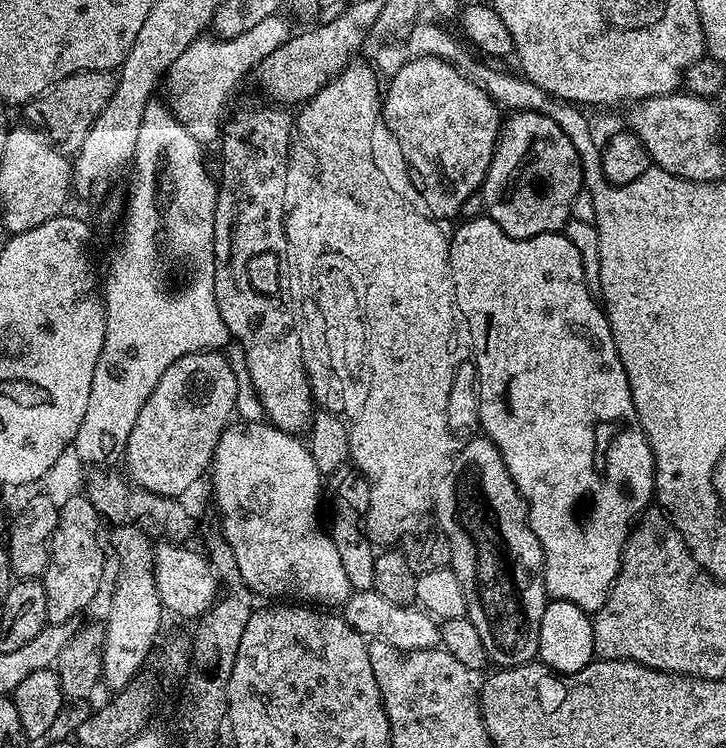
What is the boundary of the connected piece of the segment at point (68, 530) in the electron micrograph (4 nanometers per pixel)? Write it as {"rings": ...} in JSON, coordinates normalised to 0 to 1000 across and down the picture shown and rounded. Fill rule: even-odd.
{"rings":[[[120,662],[99,663],[81,675],[80,703],[72,715],[72,737],[58,771],[66,811],[66,833],[84,834],[106,828],[125,805],[143,770],[143,738],[138,734],[140,693],[121,670]]]}

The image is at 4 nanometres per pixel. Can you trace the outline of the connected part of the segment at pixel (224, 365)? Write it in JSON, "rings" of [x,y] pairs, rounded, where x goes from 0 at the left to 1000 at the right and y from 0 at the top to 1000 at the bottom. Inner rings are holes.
{"rings":[[[307,469],[269,471],[245,479],[245,484],[240,484],[240,489],[233,489],[229,500],[218,505],[218,516],[212,516],[207,532],[201,532],[196,548],[190,548],[185,575],[179,575],[179,586],[168,611],[169,619],[176,619],[175,640],[189,654],[215,658],[227,666],[252,664],[252,658],[262,656],[274,644],[275,635],[288,630],[303,582],[321,560],[326,532],[328,509]]]}

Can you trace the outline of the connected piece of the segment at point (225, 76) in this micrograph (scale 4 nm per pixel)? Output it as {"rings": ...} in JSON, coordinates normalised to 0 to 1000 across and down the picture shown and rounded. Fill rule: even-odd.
{"rings":[[[382,19],[355,29],[339,45],[328,45],[328,51],[273,51],[231,91],[229,114],[231,112],[231,146],[242,160],[256,171],[262,184],[267,184],[277,195],[287,195],[304,186],[303,154],[309,150],[309,138],[320,122],[336,107],[336,100],[344,98],[361,84],[383,63],[395,56],[399,49],[397,32],[390,20]]]}

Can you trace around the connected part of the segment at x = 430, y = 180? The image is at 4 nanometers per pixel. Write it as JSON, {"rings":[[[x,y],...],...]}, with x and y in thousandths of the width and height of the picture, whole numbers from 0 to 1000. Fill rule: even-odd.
{"rings":[[[570,75],[537,104],[526,143],[530,156],[543,167],[544,180],[565,229],[579,230],[579,246],[584,246],[579,266],[590,279],[590,287],[606,297],[612,297],[616,289],[627,290],[636,270],[642,270],[647,259],[663,255],[678,209],[683,205],[683,190],[689,186],[691,170],[690,146],[685,136],[649,100],[640,99],[621,82],[602,75]]]}

